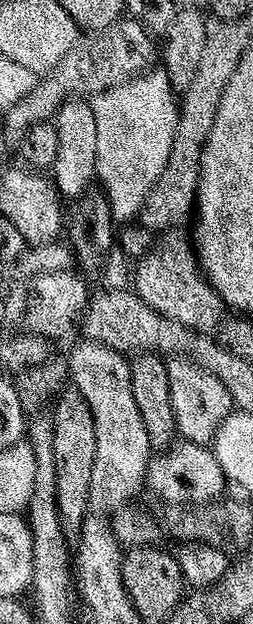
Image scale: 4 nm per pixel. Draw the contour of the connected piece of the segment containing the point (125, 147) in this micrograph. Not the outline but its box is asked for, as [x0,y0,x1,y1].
[93,70,180,221]

